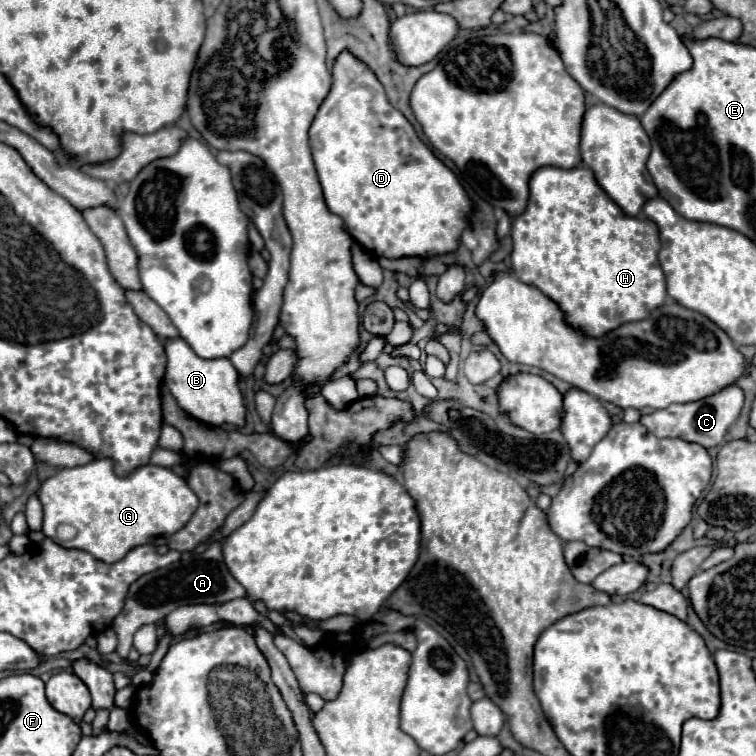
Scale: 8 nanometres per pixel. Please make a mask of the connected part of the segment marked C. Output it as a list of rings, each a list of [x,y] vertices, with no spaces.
[[[733,384],[731,388],[723,388],[723,392],[709,396],[707,400],[699,400],[699,402],[691,402],[691,404],[673,404],[669,408],[655,410],[653,414],[641,416],[641,424],[657,438],[667,438],[667,436],[683,438],[687,442],[701,444],[703,448],[709,450],[723,442],[727,430],[739,418],[741,408],[743,408],[743,390],[737,384]]]

